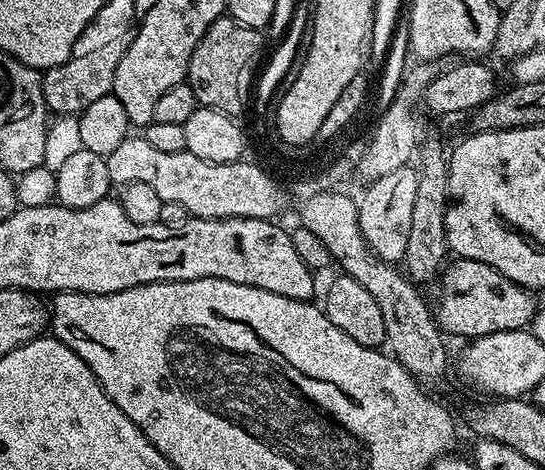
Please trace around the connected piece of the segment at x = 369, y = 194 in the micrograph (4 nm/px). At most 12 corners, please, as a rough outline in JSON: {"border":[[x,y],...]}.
{"border":[[417,170],[371,182],[361,233],[376,256],[404,260]]}

